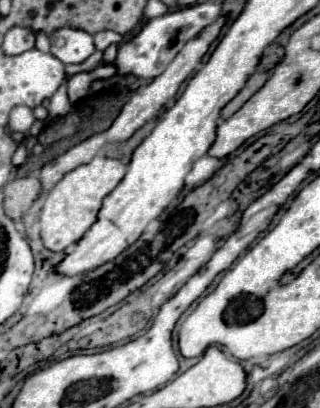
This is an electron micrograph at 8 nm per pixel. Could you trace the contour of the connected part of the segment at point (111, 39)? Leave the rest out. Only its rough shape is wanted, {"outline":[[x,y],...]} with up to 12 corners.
{"outline":[[110,30],[94,36],[96,48],[104,50],[110,44],[120,44],[124,38]]}

